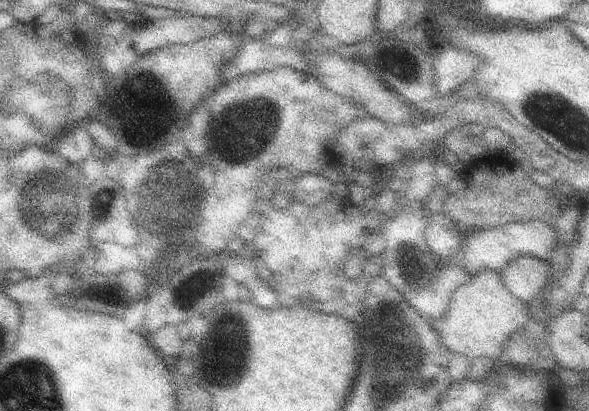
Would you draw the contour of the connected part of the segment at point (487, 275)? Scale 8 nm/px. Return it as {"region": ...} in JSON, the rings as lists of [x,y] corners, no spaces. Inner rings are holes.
{"region":[[[482,270],[470,278],[466,286],[454,288],[450,304],[440,320],[440,340],[448,352],[458,352],[470,362],[480,356],[498,358],[508,342],[508,338],[520,332],[530,320],[528,304],[518,300],[504,284],[500,272]]]}

